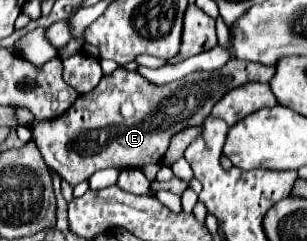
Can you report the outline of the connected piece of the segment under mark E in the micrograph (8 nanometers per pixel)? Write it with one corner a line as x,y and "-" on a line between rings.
231,59
219,71
193,73
169,85
153,85
135,71
117,67
101,83
77,101
63,115
47,121
33,121
31,133
45,163
65,181
77,185
95,171
107,167
135,169
149,163
161,163
173,135
187,127
201,125
217,99
245,83
271,83
275,67

